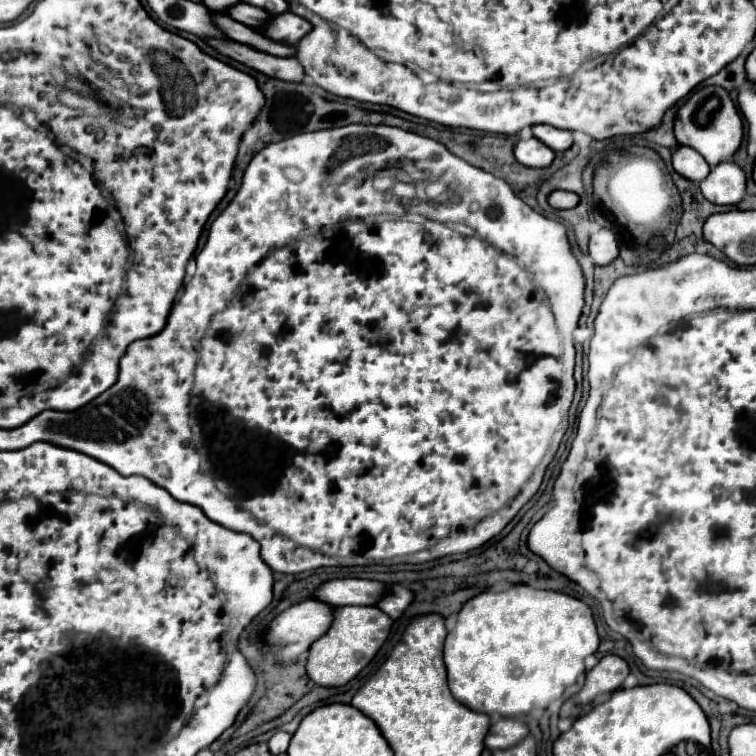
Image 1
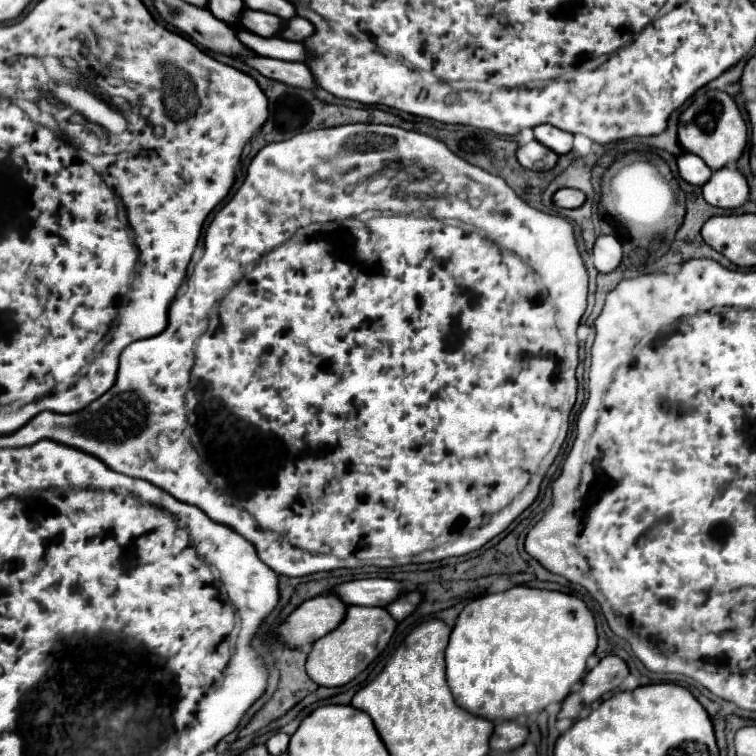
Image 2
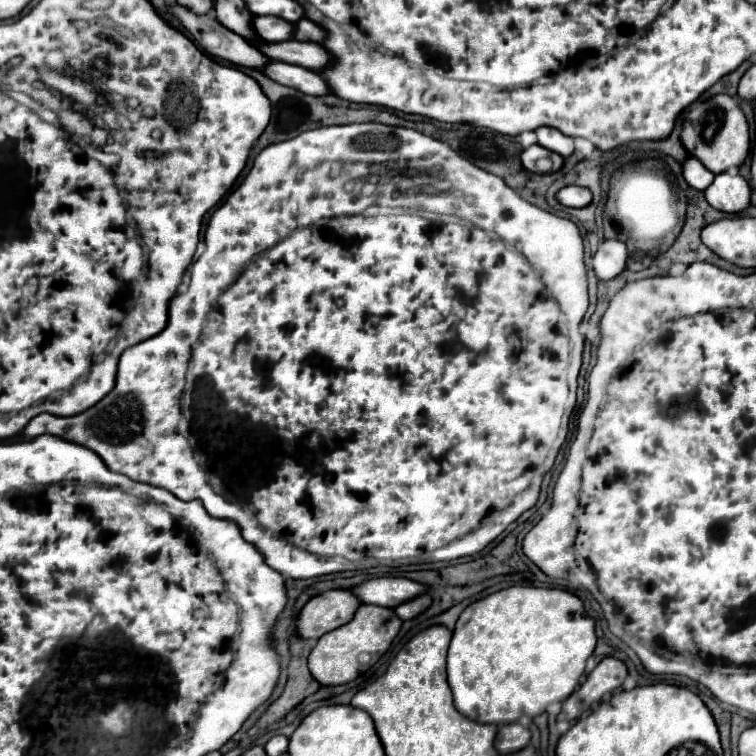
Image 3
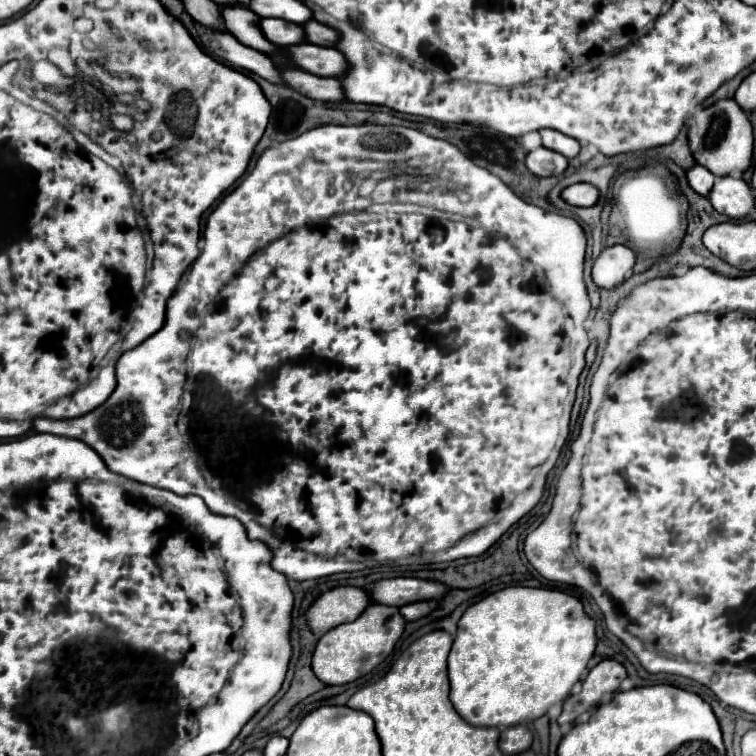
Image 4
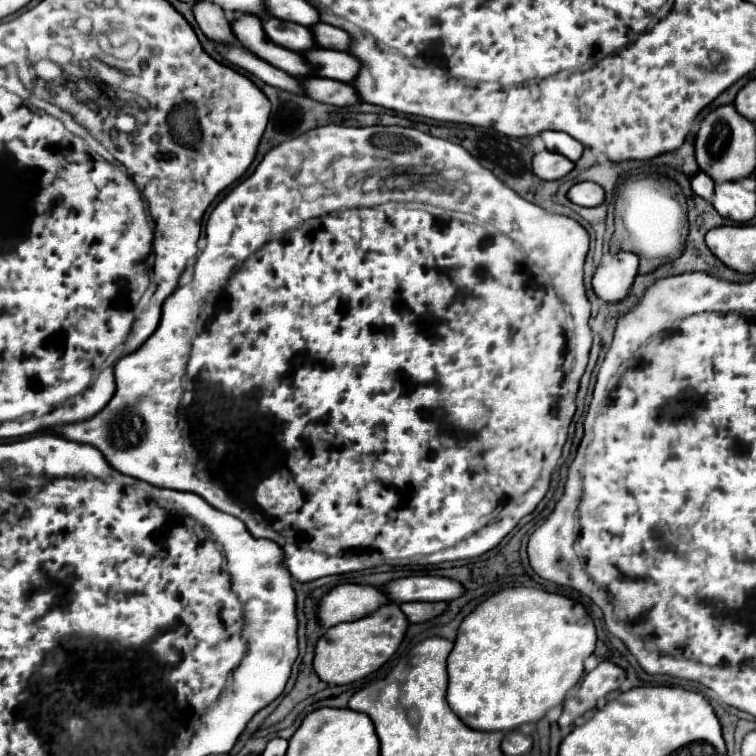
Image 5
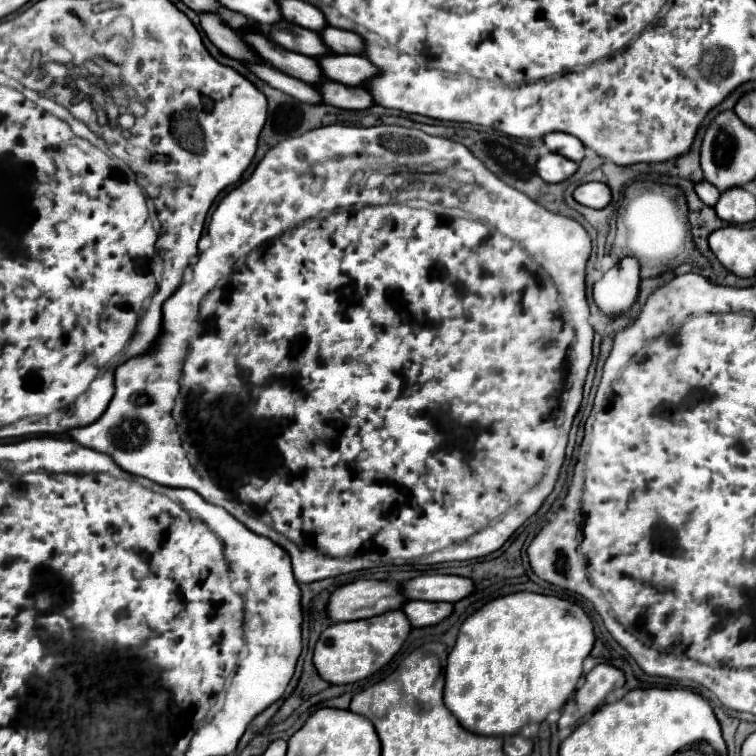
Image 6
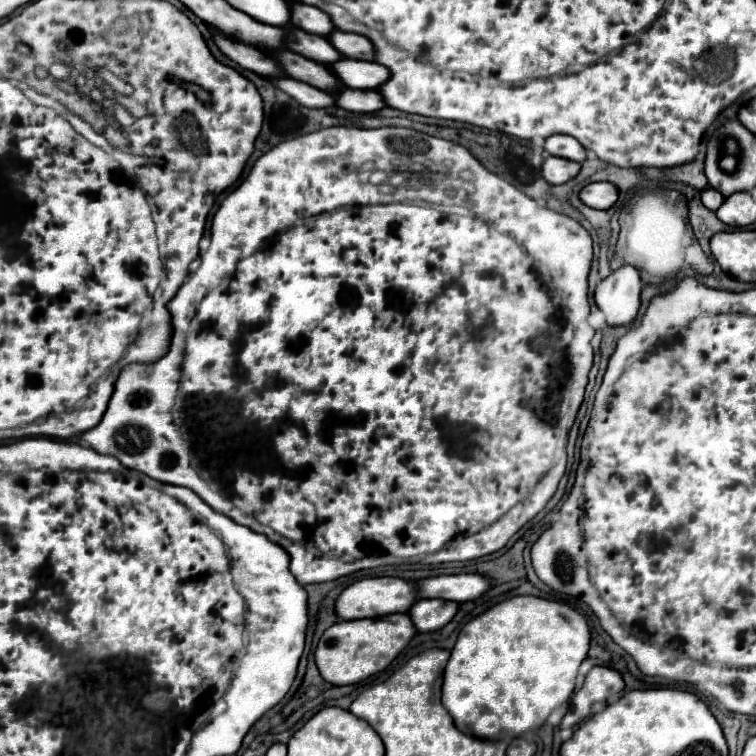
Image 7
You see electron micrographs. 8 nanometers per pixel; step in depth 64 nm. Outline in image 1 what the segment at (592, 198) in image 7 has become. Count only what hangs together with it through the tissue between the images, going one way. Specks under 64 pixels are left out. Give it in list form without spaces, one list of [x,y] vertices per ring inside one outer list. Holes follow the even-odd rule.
[[[556,190],[548,196],[548,204],[552,208],[558,210],[566,210],[566,208],[574,208],[578,204],[578,196],[574,192],[566,192],[566,190]]]

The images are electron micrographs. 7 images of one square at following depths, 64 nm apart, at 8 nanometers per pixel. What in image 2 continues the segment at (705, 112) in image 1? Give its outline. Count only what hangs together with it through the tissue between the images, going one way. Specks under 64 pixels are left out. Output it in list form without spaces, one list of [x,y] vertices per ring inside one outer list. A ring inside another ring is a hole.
[[[706,90],[696,94],[692,102],[682,110],[678,120],[678,140],[684,150],[694,152],[712,170],[716,170],[734,164],[742,156],[748,142],[748,128],[732,96],[722,90]]]

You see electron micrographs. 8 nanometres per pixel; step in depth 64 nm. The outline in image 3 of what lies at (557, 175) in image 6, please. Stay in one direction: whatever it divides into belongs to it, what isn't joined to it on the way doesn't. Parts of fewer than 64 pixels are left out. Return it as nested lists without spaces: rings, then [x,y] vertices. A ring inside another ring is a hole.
[[[534,144],[526,150],[522,150],[520,154],[520,160],[522,160],[522,166],[530,172],[536,172],[536,174],[548,174],[548,172],[558,172],[564,164],[564,158],[540,144]]]

